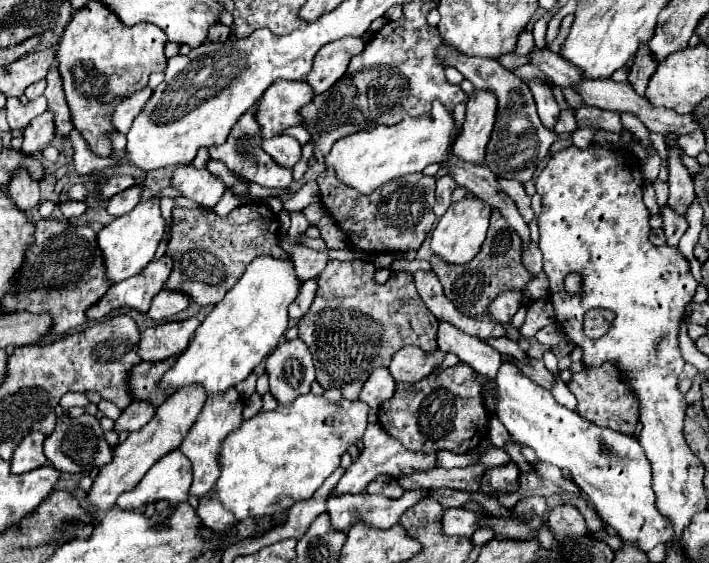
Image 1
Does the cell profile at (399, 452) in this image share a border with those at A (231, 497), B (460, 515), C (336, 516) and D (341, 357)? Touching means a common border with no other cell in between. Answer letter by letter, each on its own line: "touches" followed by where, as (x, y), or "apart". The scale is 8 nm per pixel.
A: touches (364, 431)
B: apart
C: touches (349, 493)
D: apart

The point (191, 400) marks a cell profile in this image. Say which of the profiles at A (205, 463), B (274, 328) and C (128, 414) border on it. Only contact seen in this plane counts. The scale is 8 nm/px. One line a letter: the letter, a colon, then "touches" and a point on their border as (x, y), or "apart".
A: touches (193, 423)
B: touches (191, 385)
C: touches (145, 423)

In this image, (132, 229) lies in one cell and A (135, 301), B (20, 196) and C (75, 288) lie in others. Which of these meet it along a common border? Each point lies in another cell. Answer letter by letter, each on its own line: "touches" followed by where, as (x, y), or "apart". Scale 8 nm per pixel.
A: touches (135, 275)
B: apart
C: touches (103, 259)

